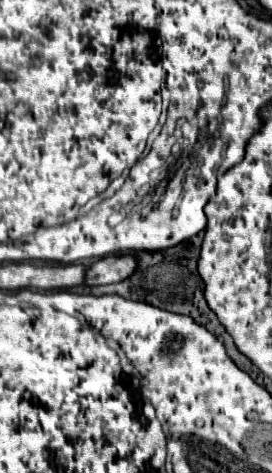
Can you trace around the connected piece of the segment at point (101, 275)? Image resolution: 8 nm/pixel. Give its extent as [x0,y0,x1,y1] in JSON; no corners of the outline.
[84,256,134,286]

